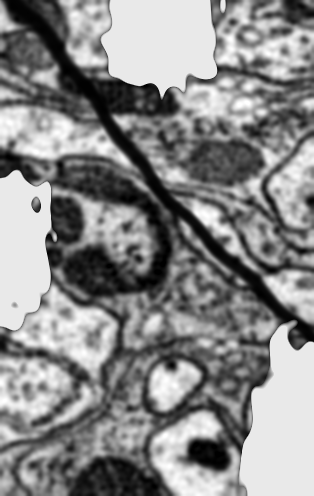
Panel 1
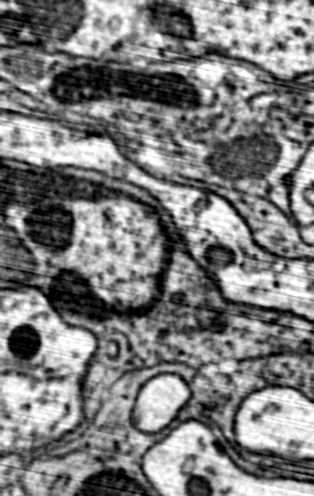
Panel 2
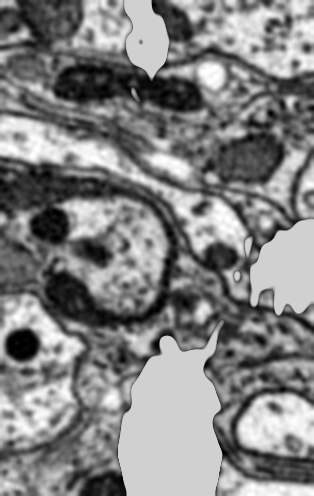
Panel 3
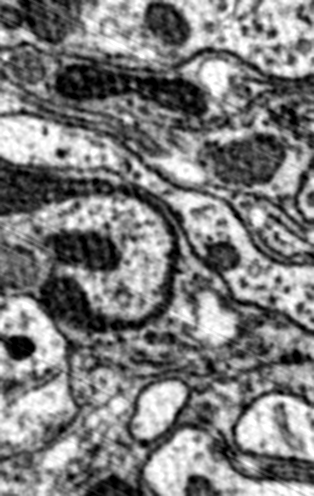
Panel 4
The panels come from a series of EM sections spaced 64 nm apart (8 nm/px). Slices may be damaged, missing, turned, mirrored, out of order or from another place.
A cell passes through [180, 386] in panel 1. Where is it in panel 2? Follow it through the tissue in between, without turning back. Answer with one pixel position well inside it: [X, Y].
[162, 400]

